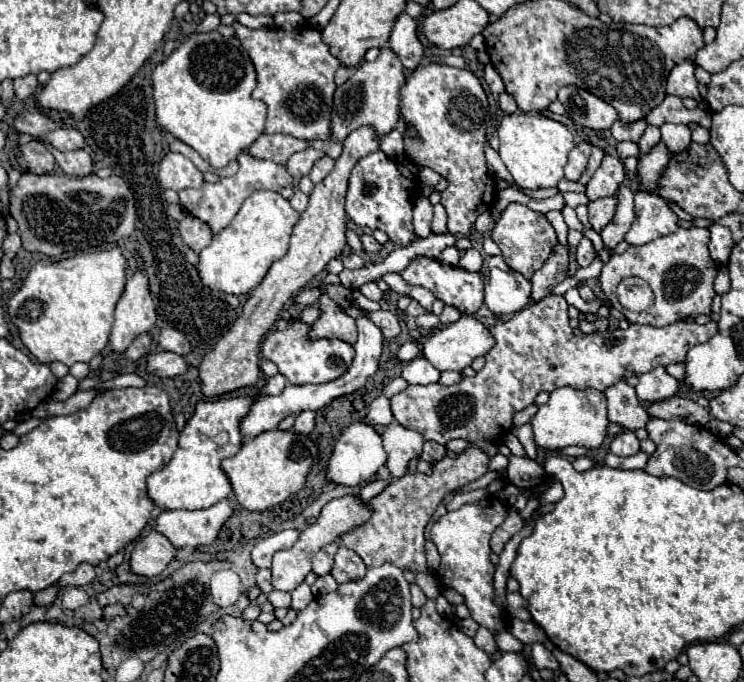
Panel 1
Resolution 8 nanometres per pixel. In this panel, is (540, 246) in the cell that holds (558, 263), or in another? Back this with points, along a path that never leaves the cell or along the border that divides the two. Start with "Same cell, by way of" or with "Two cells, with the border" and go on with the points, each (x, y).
Two cells, with the border (531, 280), (532, 275), (544, 266), (544, 263), (554, 254), (554, 247), (559, 244)

